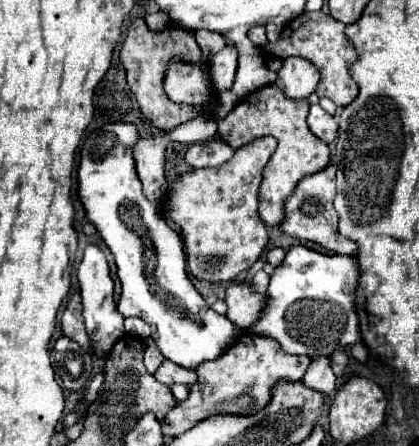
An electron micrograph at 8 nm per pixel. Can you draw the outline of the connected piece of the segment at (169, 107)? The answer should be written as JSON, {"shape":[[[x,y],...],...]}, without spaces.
{"shape":[[[136,18],[132,22],[132,26],[128,27],[127,35],[120,49],[120,59],[126,70],[126,79],[130,90],[136,96],[142,114],[160,130],[174,130],[176,126],[180,126],[186,120],[192,120],[200,114],[204,114],[200,108],[196,106],[188,106],[188,104],[176,104],[168,98],[168,94],[164,92],[164,72],[168,68],[168,64],[172,60],[186,60],[188,64],[208,64],[200,52],[200,46],[194,40],[194,34],[182,30],[182,28],[168,28],[164,32],[150,32],[146,22],[142,18]]]}

